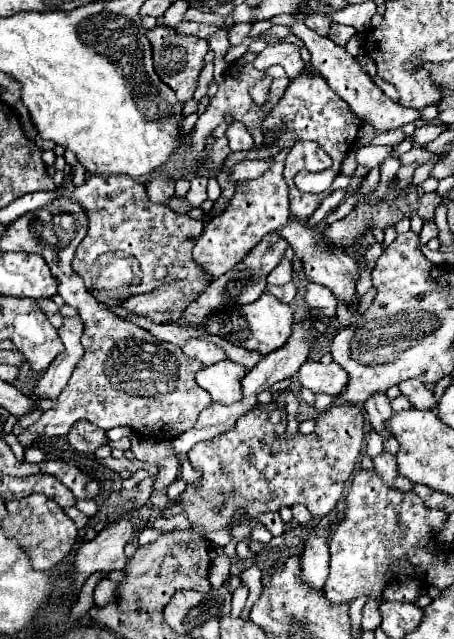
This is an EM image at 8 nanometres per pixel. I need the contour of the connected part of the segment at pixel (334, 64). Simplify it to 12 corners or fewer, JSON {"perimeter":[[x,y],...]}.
{"perimeter":[[290,30],[310,64],[350,110],[378,134],[420,120],[394,104],[342,46],[310,30]]}

